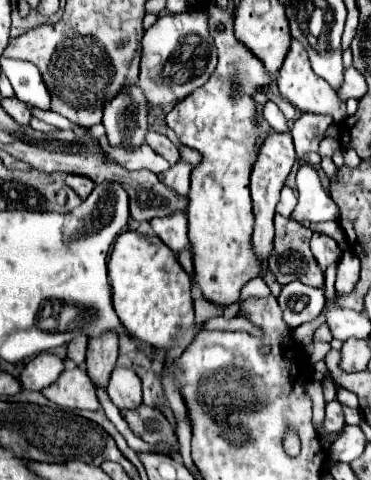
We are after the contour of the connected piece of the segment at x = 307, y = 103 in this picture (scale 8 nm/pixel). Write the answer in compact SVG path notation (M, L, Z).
M296 39L290 45L290 51L286 55L286 61L284 61L280 73L278 73L276 83L278 83L278 89L280 89L282 97L286 101L290 101L302 113L328 113L328 115L334 117L336 123L344 121L344 117L346 117L344 103L336 97L336 91L324 79L320 79L318 75L314 75L314 71L310 67L310 61L308 61L308 55L306 55L302 43L298 43Z

